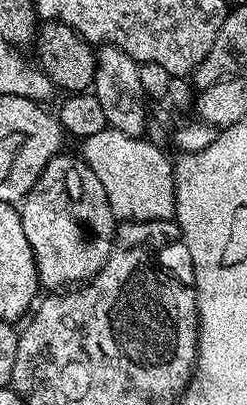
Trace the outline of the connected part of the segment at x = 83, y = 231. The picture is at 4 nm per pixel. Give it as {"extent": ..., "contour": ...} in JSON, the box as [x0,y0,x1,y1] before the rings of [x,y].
{"extent":[19,152,119,288],"contour":[[[59,152],[45,165],[43,172],[37,178],[37,183],[29,189],[19,208],[21,211],[21,221],[25,223],[26,231],[35,247],[36,253],[39,255],[39,282],[42,287],[49,286],[45,288],[65,288],[70,284],[81,284],[92,278],[94,274],[99,273],[101,266],[107,261],[109,254],[113,250],[113,235],[117,233],[119,225],[118,219],[113,215],[112,206],[108,202],[107,192],[104,191],[99,177],[96,176],[95,172],[81,156],[78,156],[76,153],[75,155],[65,153]]]}

